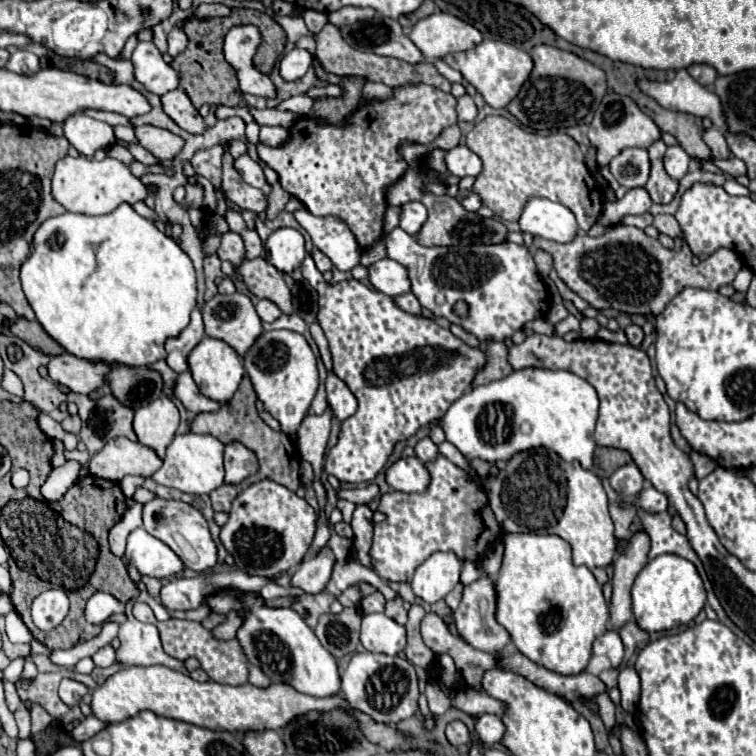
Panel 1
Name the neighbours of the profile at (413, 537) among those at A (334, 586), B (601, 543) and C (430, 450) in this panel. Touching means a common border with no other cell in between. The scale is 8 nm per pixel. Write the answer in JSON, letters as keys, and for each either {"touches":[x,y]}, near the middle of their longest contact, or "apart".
{"A":{"touches":[380,576]},"B":{"touches":[492,510]},"C":{"touches":[432,460]}}

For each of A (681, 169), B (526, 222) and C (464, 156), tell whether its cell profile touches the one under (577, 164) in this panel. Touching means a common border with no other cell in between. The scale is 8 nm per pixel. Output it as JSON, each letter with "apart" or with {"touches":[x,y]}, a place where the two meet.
{"A":"apart","B":{"touches":[554,201]},"C":{"touches":[479,158]}}

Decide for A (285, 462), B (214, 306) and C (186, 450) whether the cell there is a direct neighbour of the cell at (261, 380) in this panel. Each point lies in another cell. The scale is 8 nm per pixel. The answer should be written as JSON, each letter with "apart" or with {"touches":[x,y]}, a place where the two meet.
{"A":{"touches":[252,388]},"B":{"touches":[251,345]},"C":"apart"}

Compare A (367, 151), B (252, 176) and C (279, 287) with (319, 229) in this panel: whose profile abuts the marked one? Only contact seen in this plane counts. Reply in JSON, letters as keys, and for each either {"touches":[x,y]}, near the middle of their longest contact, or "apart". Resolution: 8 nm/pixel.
{"A":{"touches":[341,220]},"B":"apart","C":"apart"}

